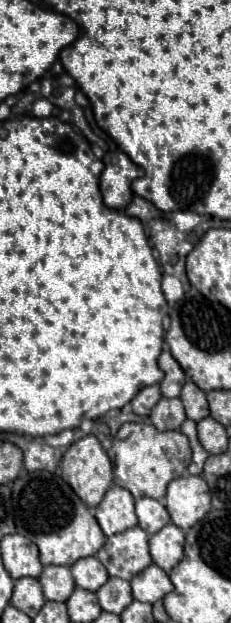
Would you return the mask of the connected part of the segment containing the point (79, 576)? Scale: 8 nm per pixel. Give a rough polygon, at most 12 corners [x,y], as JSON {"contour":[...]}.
{"contour":[[96,557],[72,565],[76,585],[98,591],[108,571]]}

